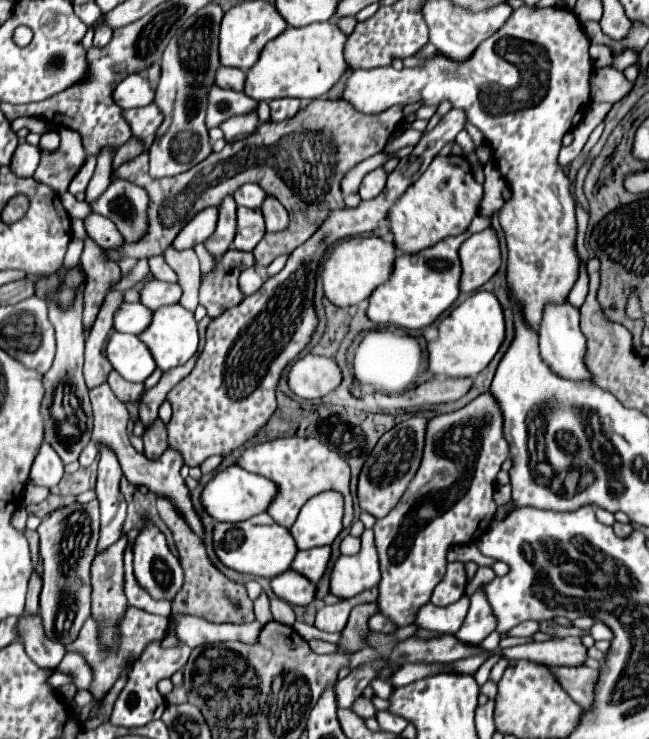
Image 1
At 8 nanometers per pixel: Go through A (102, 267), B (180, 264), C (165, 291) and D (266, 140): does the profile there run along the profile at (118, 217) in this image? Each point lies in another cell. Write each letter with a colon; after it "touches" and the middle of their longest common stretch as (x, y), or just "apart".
A: apart
B: apart
C: apart
D: touches (145, 207)

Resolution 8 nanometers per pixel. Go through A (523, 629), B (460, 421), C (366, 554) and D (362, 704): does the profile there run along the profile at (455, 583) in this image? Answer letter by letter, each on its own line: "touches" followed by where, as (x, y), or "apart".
A: apart
B: touches (438, 582)
C: apart
D: apart

